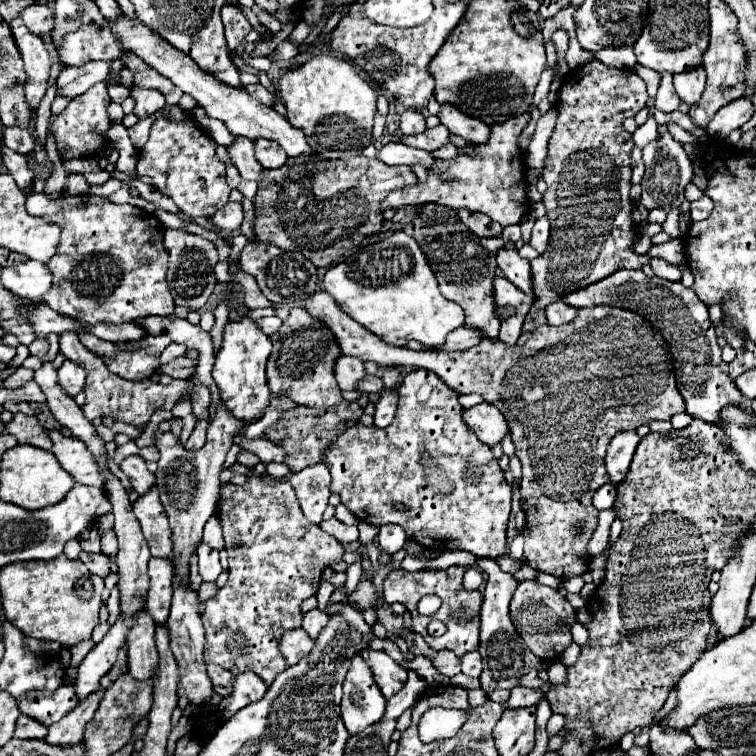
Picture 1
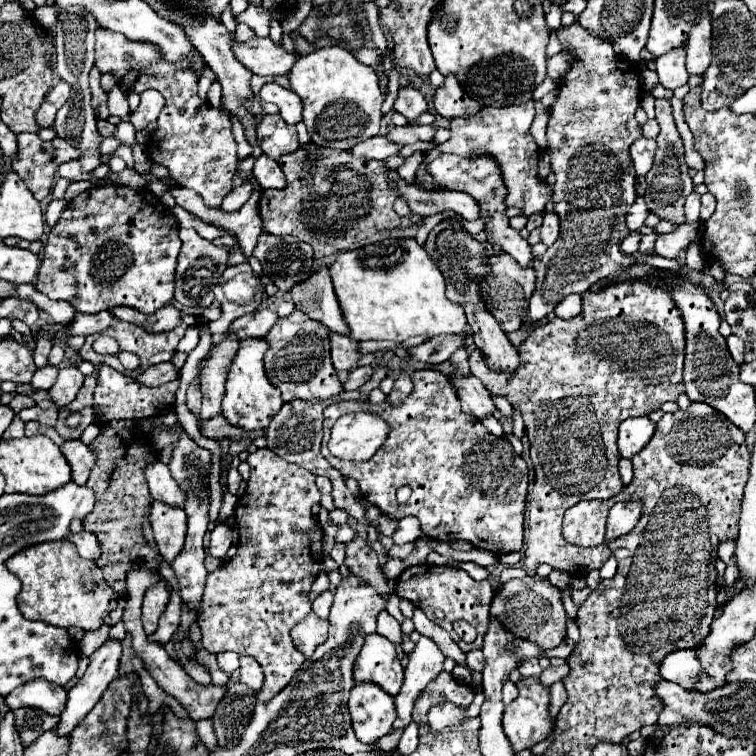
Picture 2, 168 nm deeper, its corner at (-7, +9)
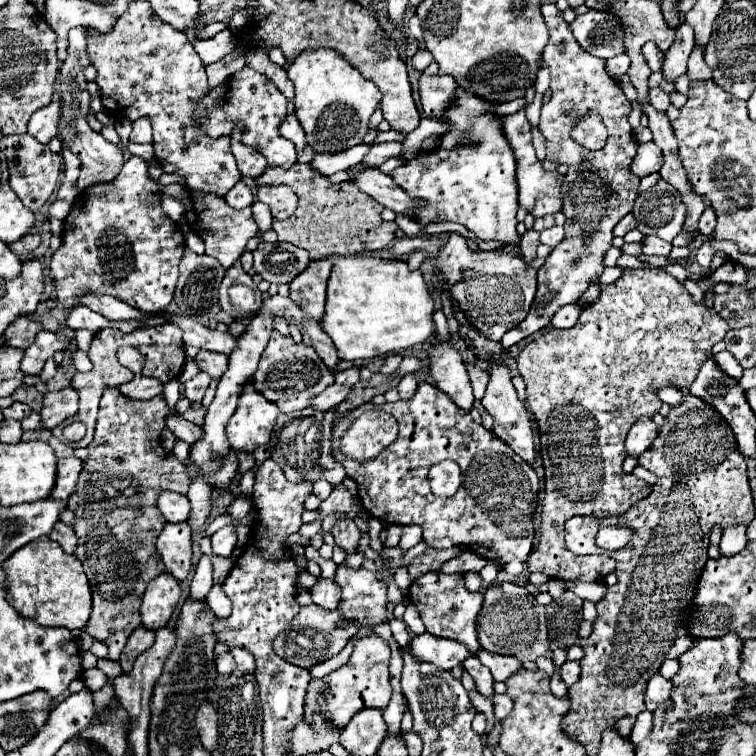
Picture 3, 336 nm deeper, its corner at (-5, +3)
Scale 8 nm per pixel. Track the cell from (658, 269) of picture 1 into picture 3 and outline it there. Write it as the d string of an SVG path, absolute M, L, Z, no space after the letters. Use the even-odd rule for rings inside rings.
M645 236L643 238L643 254L653 254L653 256L667 256L671 252L671 244L657 238L657 236Z

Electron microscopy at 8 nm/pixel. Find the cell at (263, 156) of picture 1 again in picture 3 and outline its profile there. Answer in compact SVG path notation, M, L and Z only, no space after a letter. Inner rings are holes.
M245 66L239 74L233 74L221 86L209 90L199 104L195 104L195 126L211 138L231 136L237 122L243 124L243 144L261 152L269 166L291 168L297 162L295 144L279 134L279 126L287 116L287 98L267 80L267 76Z

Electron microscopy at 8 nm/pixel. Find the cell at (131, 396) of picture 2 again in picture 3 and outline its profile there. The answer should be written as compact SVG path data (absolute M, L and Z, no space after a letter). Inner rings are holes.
M107 388L101 398L99 418L95 426L95 438L89 444L89 456L83 462L83 470L79 482L75 486L73 496L67 500L67 508L75 512L75 534L79 544L75 548L75 556L81 560L85 574L89 578L91 594L93 594L93 610L91 620L87 622L85 632L95 640L107 644L109 660L119 662L119 654L129 638L129 634L141 626L141 596L145 592L147 582L159 576L163 570L163 562L159 560L159 552L155 548L155 540L163 530L165 518L157 508L157 496L163 490L187 494L189 490L189 474L187 468L167 450L161 448L161 432L165 426L165 418L169 414L167 402L161 396L153 400L129 400L121 396L117 388Z

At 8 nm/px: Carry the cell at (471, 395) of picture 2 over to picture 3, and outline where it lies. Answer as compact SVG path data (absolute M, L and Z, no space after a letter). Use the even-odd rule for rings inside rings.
M441 342L433 346L433 350L427 356L427 366L435 386L443 390L459 408L469 412L475 400L473 400L469 374L463 366L457 348L453 348L453 344L449 342Z

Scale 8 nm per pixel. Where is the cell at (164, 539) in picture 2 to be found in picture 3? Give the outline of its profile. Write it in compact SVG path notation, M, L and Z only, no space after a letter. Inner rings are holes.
M165 524L157 538L157 552L161 554L161 560L179 582L183 582L193 564L193 552L191 552L191 528L189 524Z

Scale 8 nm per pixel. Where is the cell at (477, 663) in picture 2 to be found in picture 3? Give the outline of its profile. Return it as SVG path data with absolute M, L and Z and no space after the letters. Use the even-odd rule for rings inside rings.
M469 656L465 662L463 662L465 670L471 674L471 678L475 680L475 686L479 690L479 694L483 694L485 698L493 698L493 676L491 672L479 662L477 656Z

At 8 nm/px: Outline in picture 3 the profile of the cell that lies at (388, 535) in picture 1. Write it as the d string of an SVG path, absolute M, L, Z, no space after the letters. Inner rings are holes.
M403 526L399 548L409 550L409 548L413 548L419 542L421 542L421 528L419 526Z

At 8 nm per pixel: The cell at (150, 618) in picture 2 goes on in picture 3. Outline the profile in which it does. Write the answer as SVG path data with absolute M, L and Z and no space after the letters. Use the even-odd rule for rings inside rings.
M163 572L155 580L151 580L151 584L147 584L141 604L143 626L149 630L167 626L179 598L181 598L181 586L169 572Z

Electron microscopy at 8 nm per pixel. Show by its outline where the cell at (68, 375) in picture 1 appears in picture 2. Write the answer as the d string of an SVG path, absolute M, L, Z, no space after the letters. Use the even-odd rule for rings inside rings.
M67 366L59 370L59 378L57 382L51 386L49 396L55 404L59 406L67 406L79 392L79 388L83 386L83 374L79 372L77 366Z

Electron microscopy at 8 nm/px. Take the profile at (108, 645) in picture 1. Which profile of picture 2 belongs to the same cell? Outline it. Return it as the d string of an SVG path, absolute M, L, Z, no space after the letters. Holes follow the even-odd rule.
M107 638L103 646L89 656L87 672L69 690L67 706L59 716L59 724L57 724L59 734L69 734L87 716L87 712L99 702L99 698L103 696L111 680L117 678L117 668L121 658L119 642L121 640Z

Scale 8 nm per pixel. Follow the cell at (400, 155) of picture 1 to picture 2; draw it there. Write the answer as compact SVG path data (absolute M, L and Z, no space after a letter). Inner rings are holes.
M373 136L367 142L361 142L361 146L353 146L351 152L363 158L375 158L375 160L385 160L389 156L399 154L401 146L395 142L389 142L387 136Z

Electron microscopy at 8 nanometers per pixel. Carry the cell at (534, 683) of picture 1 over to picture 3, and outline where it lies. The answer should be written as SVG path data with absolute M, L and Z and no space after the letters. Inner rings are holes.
M487 650L477 652L477 658L481 660L481 664L485 664L495 682L505 682L511 674L515 674L517 670L521 670L521 662L515 656L501 656L501 654L491 654Z

